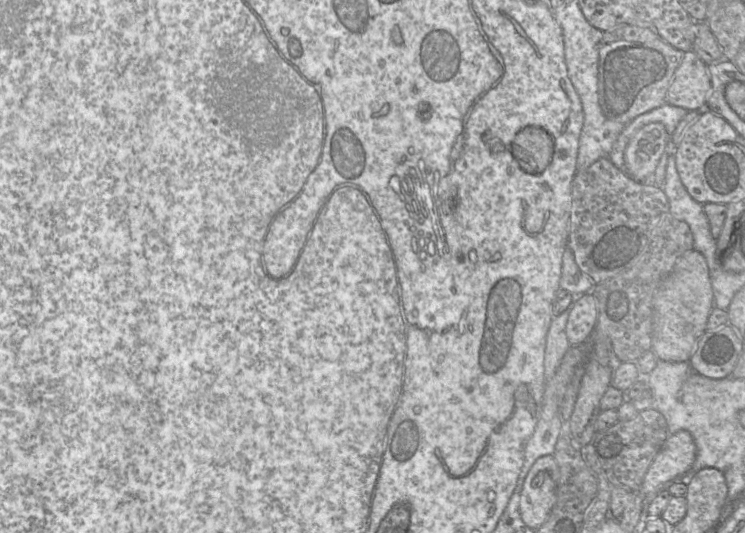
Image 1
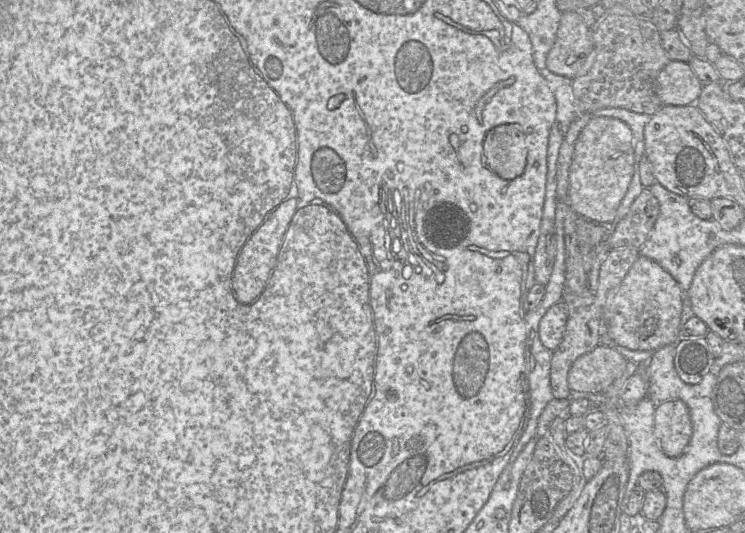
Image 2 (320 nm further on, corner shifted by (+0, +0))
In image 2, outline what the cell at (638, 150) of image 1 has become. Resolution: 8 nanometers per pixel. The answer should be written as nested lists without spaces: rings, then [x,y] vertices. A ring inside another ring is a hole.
[[[594,117],[583,128],[571,161],[561,156],[557,164],[557,196],[565,200],[581,217],[595,223],[611,223],[631,182],[635,158],[630,127],[617,118]],[[570,163],[570,168],[567,169]]]

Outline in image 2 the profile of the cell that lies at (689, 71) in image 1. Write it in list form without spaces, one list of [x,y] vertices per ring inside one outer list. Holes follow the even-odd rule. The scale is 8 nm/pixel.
[[[670,60],[657,75],[655,92],[663,105],[695,104],[703,84],[688,62]]]

